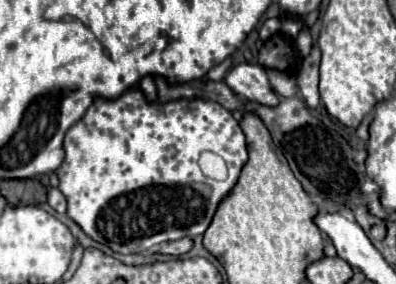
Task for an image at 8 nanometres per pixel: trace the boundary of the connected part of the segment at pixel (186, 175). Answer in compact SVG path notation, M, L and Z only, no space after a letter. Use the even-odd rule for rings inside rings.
M129 89L115 101L95 99L85 117L67 131L65 159L57 169L57 177L59 191L67 199L67 215L71 215L89 237L119 253L139 253L181 237L203 235L221 197L237 183L237 173L241 173L245 161L245 135L237 119L217 101L193 97L169 103L147 103L139 89ZM201 151L213 151L225 159L229 169L225 181L213 181L201 173L197 165Z

